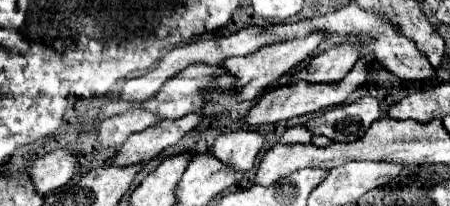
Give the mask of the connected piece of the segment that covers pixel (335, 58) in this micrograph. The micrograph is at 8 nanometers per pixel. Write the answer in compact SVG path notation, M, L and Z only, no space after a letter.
M344 42L326 50L320 56L314 56L306 66L298 68L294 80L308 80L308 82L334 82L342 80L360 56L360 48L352 42Z

